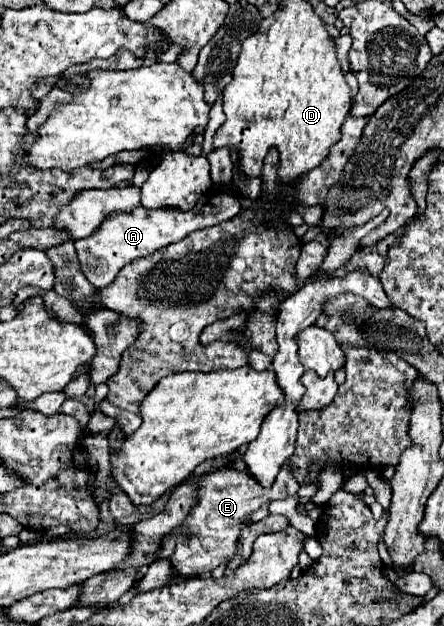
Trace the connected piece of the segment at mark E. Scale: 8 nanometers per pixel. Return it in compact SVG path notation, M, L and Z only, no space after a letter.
M285 461L281 467L275 483L269 489L263 489L263 485L245 469L219 469L213 471L209 477L199 483L199 503L189 511L185 525L191 529L193 537L189 543L183 543L183 539L177 539L175 553L171 555L173 569L181 577L193 577L213 571L219 565L225 565L237 555L237 541L241 531L249 525L249 515L253 515L259 507L277 501L293 497L299 491L299 483L293 477L291 461Z

